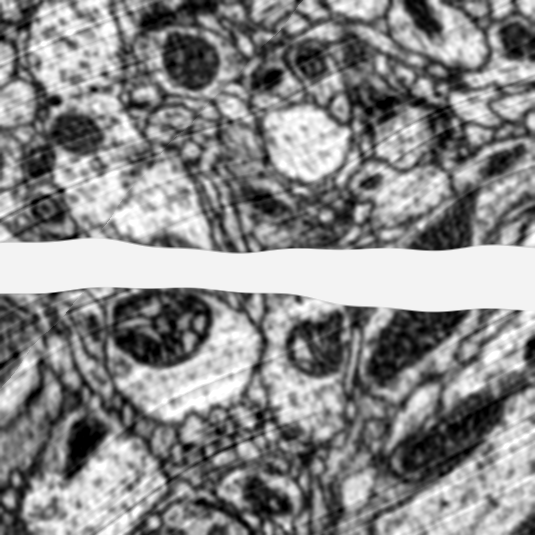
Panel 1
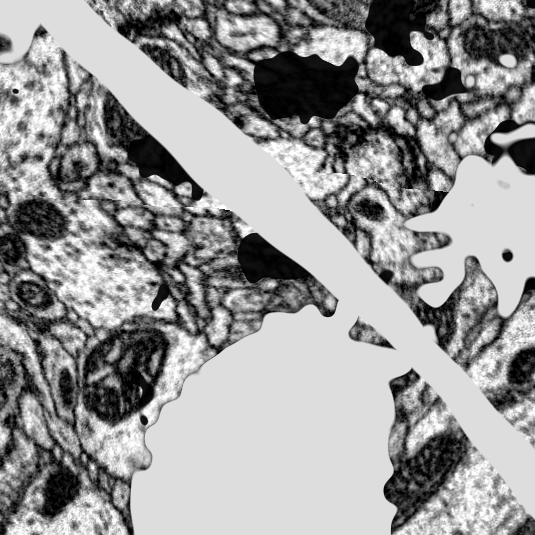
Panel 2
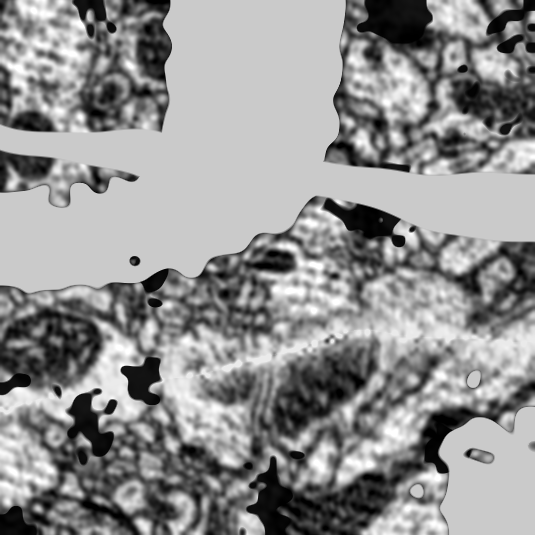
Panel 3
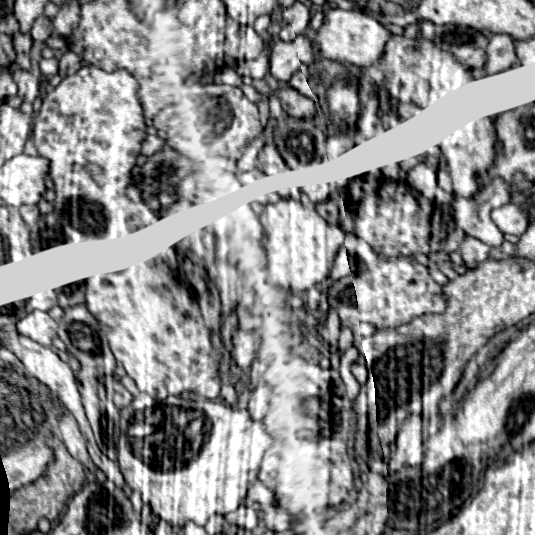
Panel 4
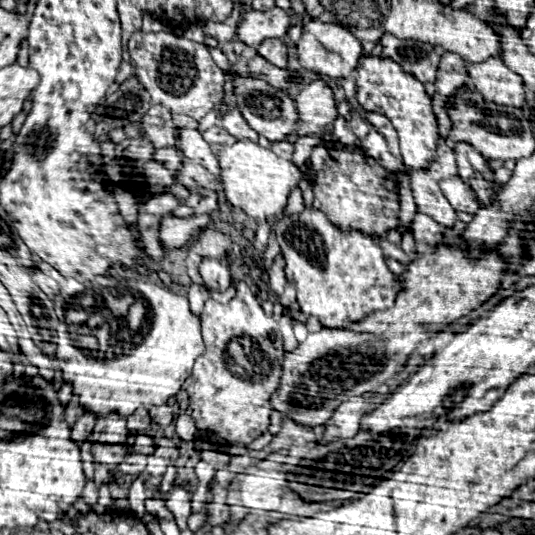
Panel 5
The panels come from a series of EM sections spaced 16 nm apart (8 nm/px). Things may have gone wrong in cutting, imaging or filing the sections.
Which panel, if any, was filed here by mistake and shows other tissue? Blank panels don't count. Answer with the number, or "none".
none

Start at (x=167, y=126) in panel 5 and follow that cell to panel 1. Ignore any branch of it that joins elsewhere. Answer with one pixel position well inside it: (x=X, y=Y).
(x=180, y=117)

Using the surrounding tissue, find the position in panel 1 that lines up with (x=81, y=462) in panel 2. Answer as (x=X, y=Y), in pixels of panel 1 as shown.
(x=114, y=403)

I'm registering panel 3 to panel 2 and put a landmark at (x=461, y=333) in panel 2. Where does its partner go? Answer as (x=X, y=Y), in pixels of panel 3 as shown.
(x=383, y=369)

